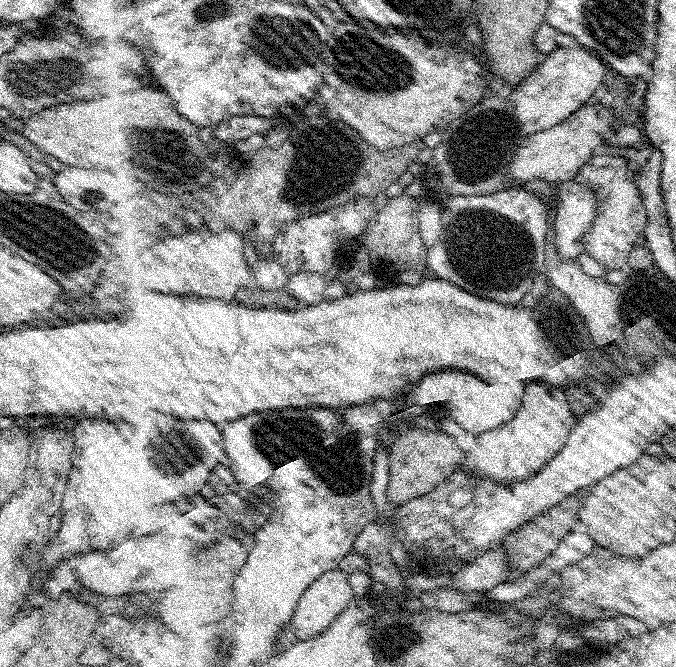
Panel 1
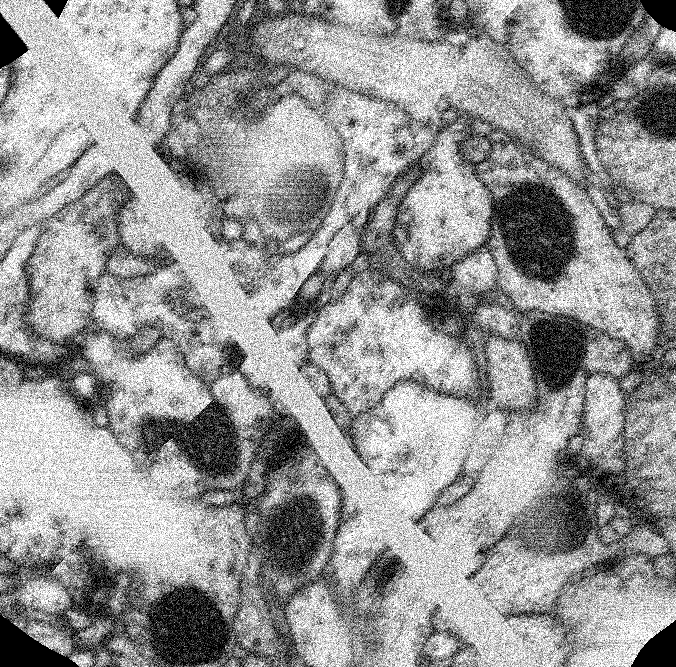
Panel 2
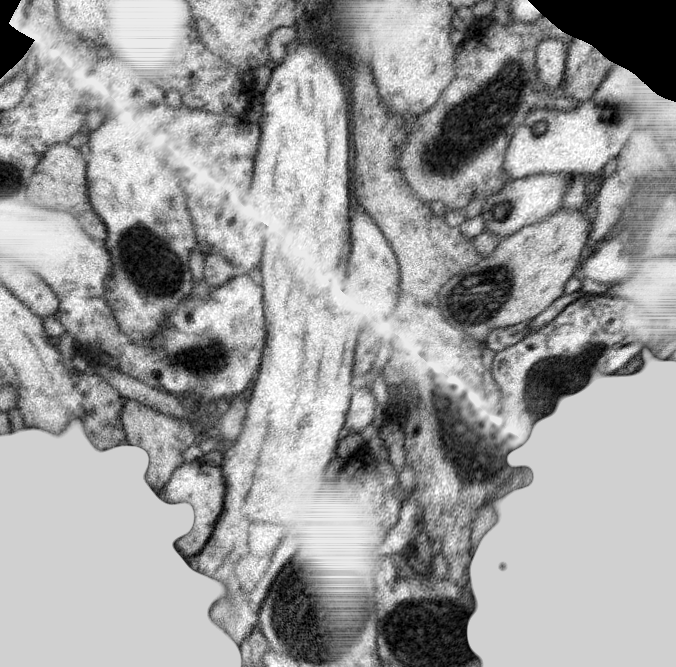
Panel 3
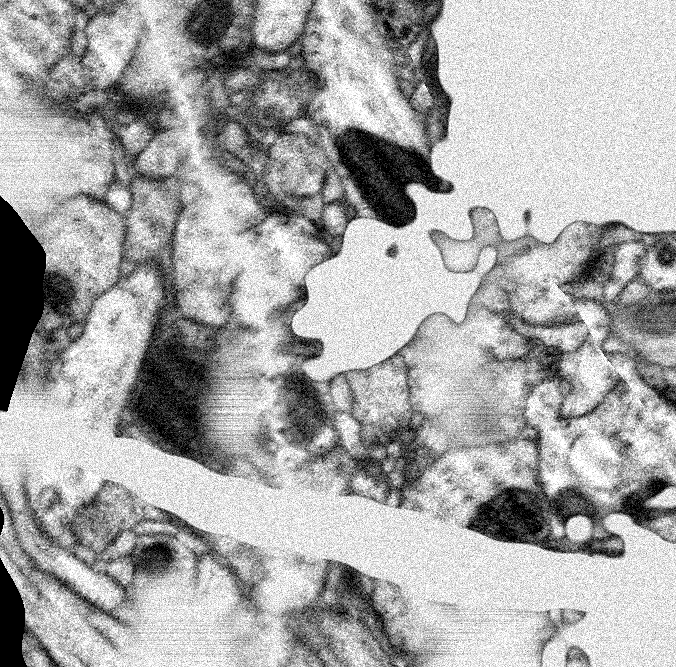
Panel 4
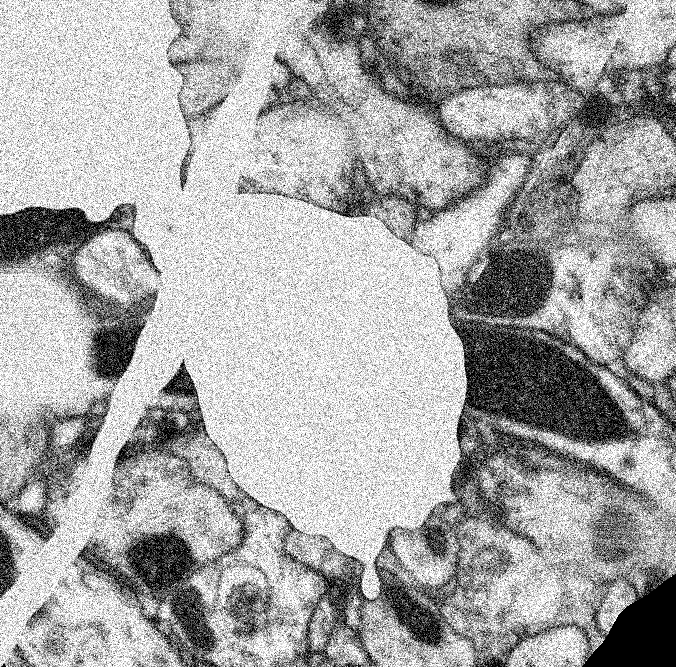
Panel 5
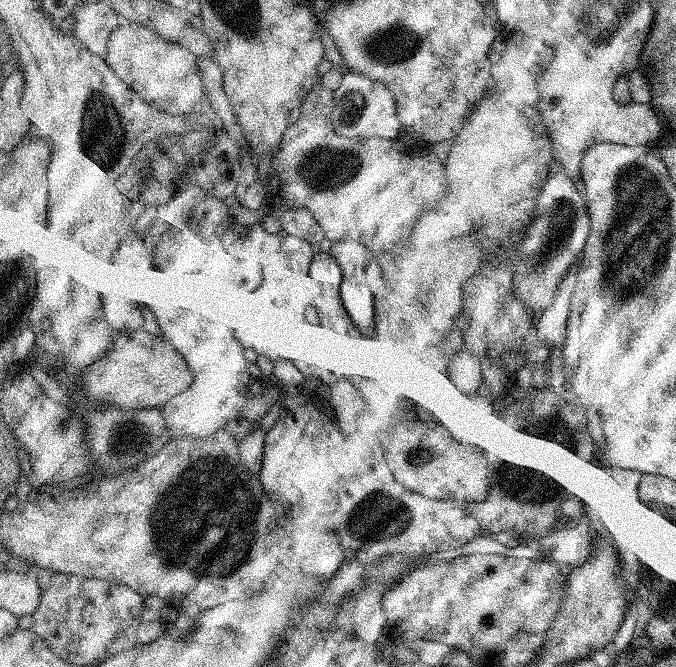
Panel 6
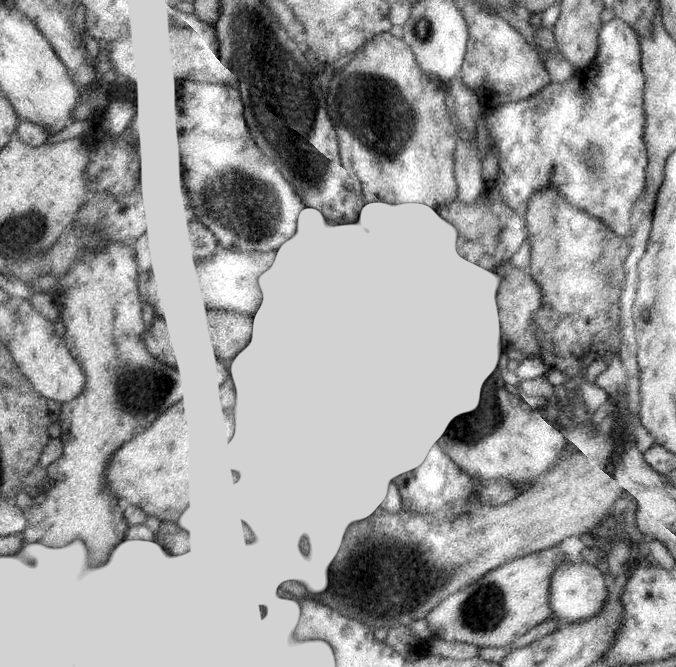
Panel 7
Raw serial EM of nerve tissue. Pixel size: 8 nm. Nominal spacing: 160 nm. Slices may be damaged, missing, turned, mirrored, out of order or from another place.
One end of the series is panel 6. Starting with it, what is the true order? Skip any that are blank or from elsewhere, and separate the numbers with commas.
6, 2, 7, 5, 4, 1, 3

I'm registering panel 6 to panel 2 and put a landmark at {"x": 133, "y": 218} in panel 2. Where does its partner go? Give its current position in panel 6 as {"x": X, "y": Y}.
{"x": 479, "y": 291}

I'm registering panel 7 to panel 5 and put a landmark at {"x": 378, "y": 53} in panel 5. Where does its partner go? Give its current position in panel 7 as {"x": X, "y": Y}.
{"x": 56, "y": 472}

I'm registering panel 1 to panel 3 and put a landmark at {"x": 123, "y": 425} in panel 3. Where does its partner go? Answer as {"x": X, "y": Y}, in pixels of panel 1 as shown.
{"x": 425, "y": 496}

